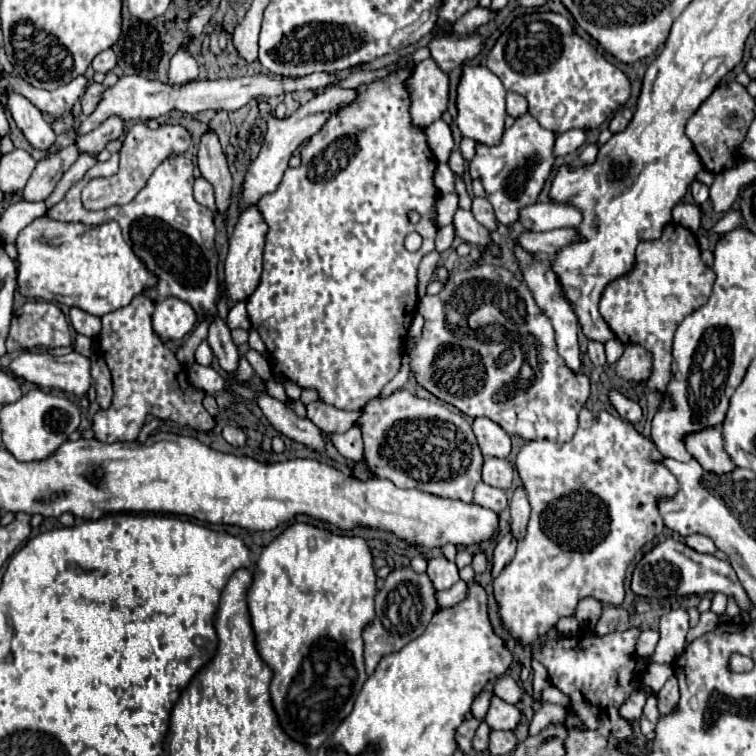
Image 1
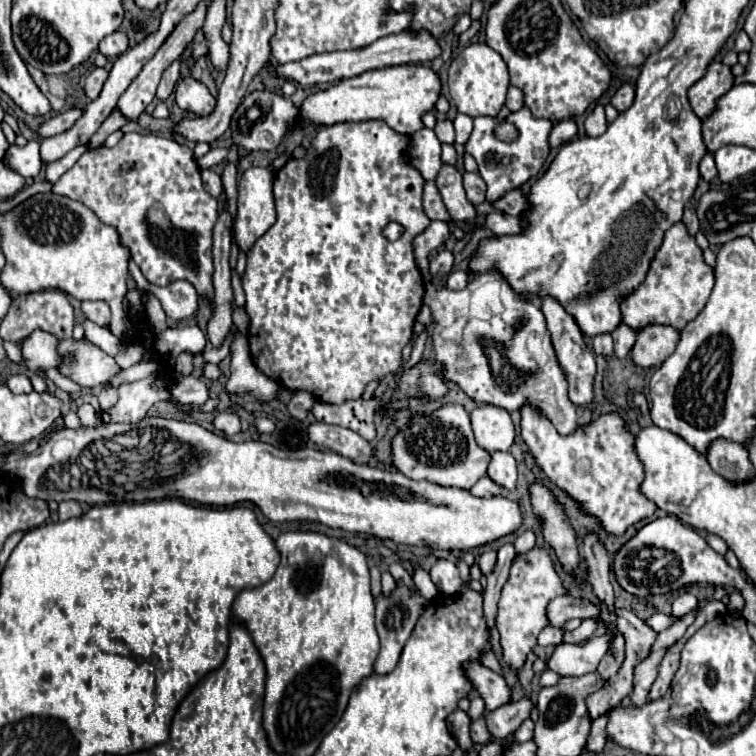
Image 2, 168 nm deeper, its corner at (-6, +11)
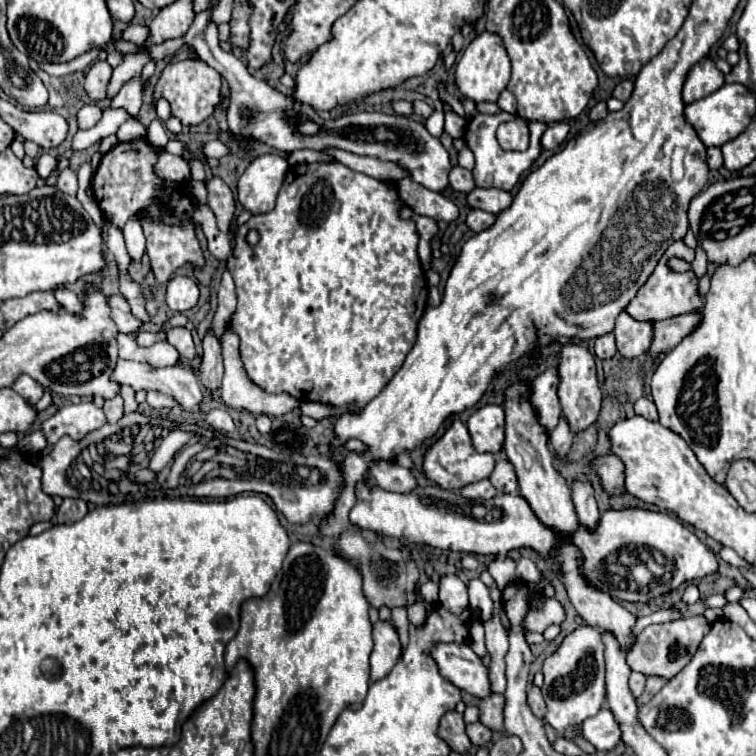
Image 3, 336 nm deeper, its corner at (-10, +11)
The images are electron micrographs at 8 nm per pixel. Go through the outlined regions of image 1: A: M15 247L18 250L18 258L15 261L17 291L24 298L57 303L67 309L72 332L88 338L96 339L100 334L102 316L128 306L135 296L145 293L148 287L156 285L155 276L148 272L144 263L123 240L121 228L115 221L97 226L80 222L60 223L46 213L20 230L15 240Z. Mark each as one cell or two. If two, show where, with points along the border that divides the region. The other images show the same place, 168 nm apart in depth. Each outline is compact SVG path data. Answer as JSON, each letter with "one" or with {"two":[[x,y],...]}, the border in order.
{"A":{"two":[[67,309],[72,306],[79,307],[100,319]]}}

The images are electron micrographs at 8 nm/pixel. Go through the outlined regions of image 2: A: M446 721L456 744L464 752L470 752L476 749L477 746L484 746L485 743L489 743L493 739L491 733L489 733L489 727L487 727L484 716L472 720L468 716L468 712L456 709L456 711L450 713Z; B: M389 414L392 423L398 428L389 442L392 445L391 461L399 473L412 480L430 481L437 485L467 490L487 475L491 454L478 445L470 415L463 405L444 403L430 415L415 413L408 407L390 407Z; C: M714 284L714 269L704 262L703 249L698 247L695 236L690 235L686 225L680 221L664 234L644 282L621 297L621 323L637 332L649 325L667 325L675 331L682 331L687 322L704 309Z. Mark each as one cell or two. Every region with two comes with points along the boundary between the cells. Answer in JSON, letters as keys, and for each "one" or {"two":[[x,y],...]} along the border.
{"A":{"two":[[472,720],[469,726],[469,734],[470,738],[477,745]]},"B":"one","C":"one"}

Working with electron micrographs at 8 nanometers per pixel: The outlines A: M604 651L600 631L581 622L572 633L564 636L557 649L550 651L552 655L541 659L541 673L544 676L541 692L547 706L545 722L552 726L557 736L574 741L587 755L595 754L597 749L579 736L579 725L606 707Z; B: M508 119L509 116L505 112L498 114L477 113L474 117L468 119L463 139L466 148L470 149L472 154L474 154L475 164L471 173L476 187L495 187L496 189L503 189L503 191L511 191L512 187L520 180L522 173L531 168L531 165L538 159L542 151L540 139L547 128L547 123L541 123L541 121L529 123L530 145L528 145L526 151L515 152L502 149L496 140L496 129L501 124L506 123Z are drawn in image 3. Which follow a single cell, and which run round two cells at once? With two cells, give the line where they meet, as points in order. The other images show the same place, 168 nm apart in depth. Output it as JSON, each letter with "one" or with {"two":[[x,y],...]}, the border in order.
{"A":"one","B":"one"}

